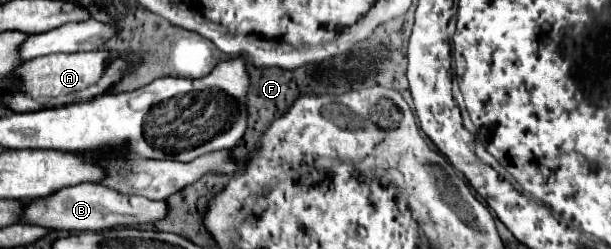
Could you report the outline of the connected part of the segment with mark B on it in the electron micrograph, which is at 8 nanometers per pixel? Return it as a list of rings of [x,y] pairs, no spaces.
[[[75,185],[65,187],[45,199],[35,199],[25,209],[25,221],[33,225],[43,225],[51,229],[67,229],[67,231],[105,231],[115,227],[143,225],[155,223],[167,217],[167,201],[151,201],[139,195],[117,193],[105,185]]]

